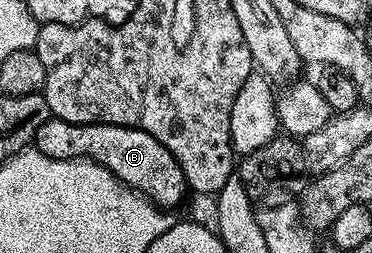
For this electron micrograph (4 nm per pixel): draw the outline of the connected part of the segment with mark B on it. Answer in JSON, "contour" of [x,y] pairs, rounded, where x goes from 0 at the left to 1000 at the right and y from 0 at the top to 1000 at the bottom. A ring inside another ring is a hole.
{"contour":[[[134,470],[102,502],[91,581],[134,628],[231,621],[239,636],[258,636],[293,668],[331,731],[379,763],[444,834],[470,830],[470,810],[511,763],[489,660],[478,660],[478,628],[468,628],[414,534],[379,510],[325,494],[202,494]]]}

